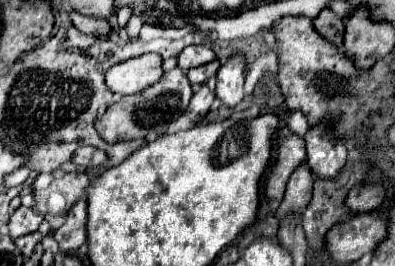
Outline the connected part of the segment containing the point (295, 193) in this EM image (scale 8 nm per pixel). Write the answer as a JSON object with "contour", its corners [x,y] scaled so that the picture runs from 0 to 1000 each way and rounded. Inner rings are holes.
{"contour":[[[767,613],[747,650],[737,658],[722,718],[722,748],[711,756],[701,786],[701,816],[716,816],[716,801],[767,801],[767,778],[777,756],[787,756],[787,711],[792,711],[792,658],[777,613]]]}

